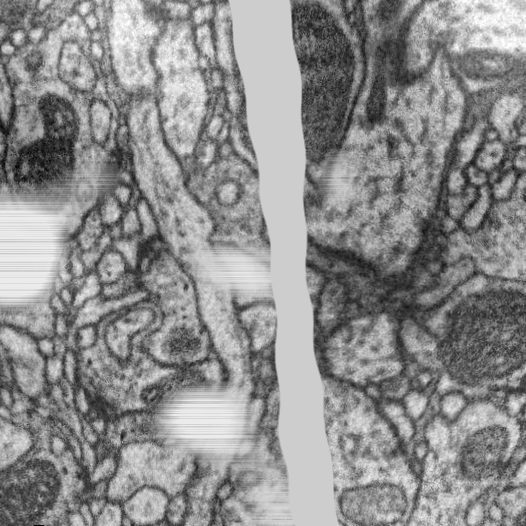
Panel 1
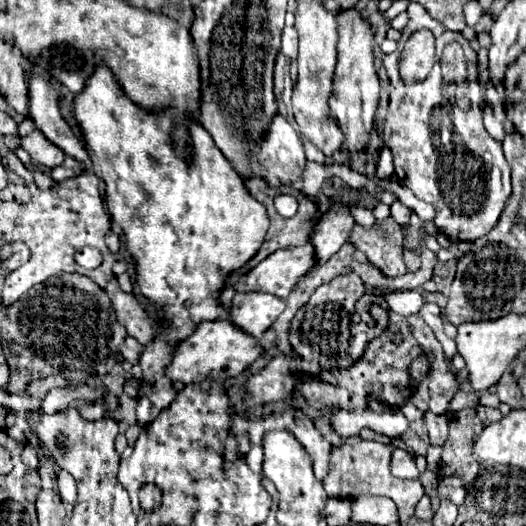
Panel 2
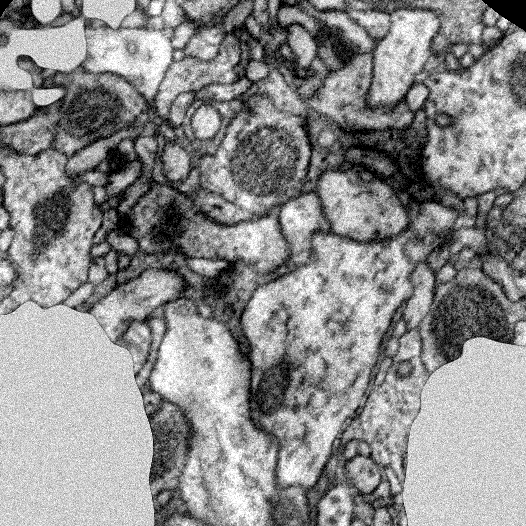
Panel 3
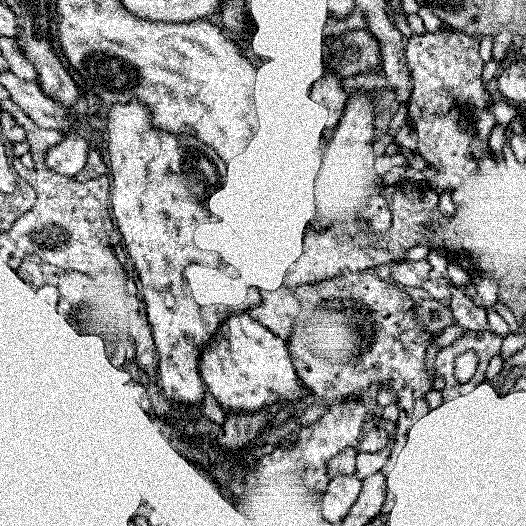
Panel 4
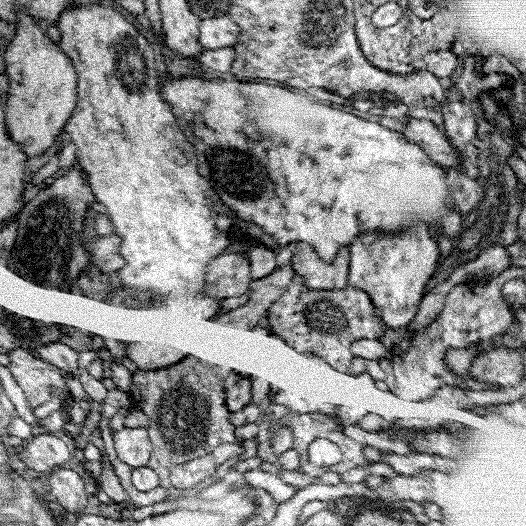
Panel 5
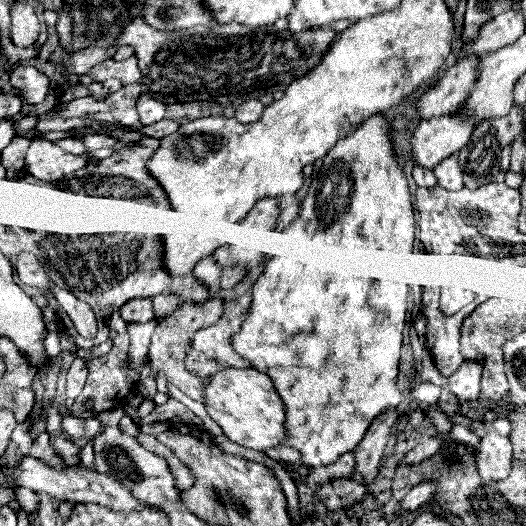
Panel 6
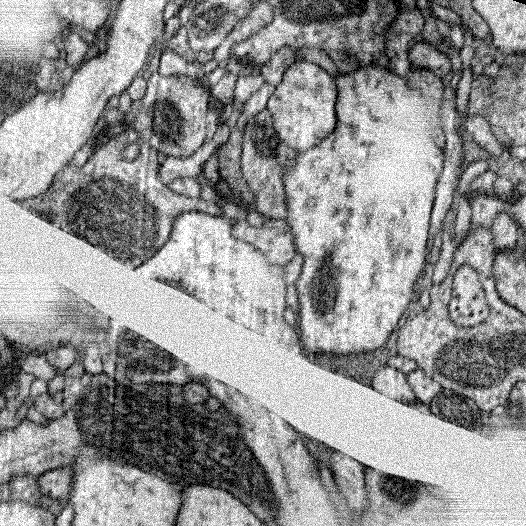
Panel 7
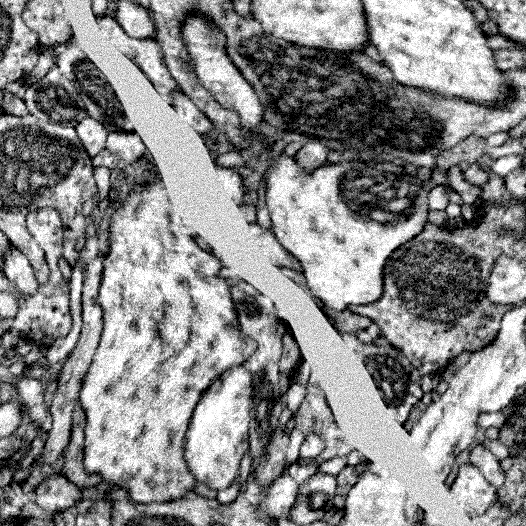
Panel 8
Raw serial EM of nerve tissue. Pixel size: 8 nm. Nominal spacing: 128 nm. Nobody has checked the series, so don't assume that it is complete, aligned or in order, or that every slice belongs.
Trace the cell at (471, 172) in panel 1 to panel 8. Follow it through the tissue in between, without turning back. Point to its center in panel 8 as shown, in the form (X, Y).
(106, 159)

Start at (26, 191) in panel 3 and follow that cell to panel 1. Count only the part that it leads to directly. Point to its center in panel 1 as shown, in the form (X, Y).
(51, 146)

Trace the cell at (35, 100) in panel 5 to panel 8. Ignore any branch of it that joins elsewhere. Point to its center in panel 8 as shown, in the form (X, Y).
(320, 10)

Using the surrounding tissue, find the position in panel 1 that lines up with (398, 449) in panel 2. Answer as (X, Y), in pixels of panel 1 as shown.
(116, 452)

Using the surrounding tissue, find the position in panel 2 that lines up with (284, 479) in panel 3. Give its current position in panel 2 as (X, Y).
(112, 100)

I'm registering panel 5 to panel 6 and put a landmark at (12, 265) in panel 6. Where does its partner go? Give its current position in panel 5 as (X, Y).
(177, 500)

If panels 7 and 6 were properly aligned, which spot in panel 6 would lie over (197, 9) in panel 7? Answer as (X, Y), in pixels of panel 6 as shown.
(100, 466)

